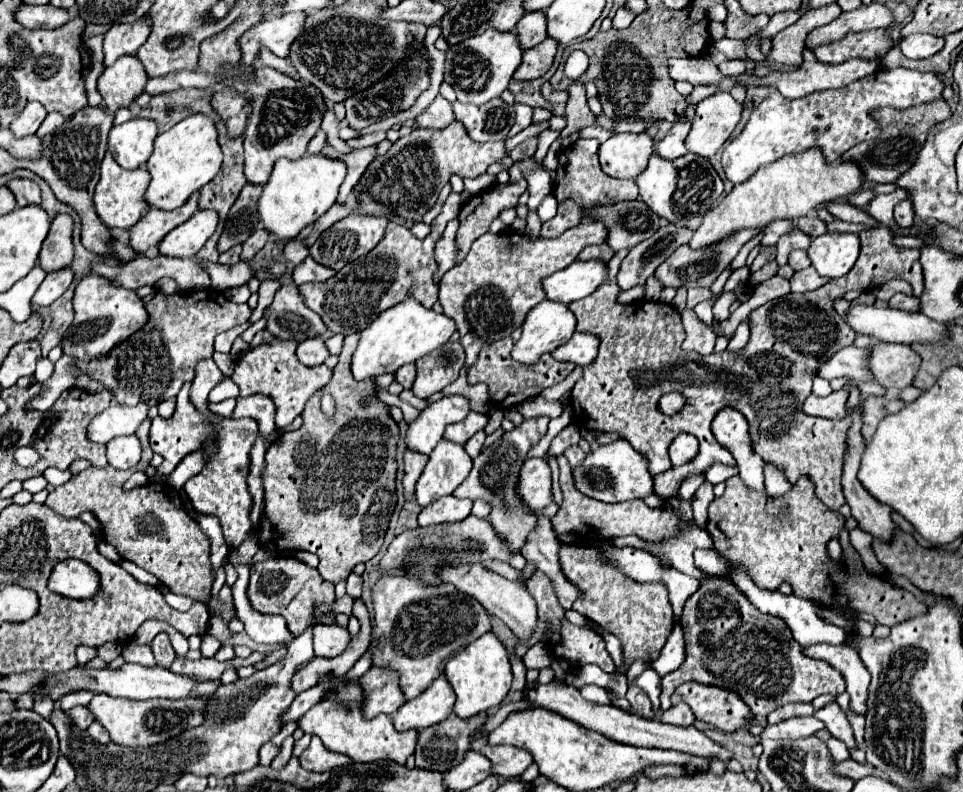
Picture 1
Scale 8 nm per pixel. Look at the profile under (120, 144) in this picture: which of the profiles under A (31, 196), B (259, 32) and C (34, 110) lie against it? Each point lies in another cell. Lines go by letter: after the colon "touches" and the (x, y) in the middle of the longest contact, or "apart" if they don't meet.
A: apart
B: apart
C: apart

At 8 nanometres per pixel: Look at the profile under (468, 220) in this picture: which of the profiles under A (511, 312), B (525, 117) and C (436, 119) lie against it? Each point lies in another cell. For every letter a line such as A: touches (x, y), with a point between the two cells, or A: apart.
A: touches (470, 246)
B: apart
C: apart

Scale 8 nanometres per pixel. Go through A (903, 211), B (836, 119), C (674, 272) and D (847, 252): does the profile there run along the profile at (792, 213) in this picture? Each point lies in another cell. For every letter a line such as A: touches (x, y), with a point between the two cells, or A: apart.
A: apart
B: touches (791, 154)
C: touches (724, 238)
D: apart

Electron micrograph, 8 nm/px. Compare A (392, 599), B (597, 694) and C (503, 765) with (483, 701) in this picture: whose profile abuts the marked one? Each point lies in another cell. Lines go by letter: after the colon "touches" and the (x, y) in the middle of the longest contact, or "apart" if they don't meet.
A: touches (463, 648)
B: apart
C: apart

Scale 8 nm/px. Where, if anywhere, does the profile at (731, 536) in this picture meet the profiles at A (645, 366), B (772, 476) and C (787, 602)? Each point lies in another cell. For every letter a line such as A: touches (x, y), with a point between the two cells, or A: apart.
A: touches (815, 493)
B: touches (778, 495)
C: touches (806, 599)

